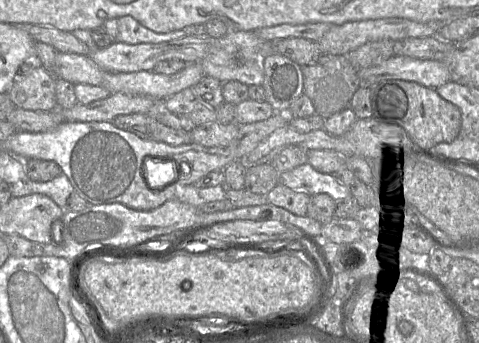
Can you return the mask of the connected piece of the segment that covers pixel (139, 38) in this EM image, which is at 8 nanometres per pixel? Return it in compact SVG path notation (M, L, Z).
M130 15L118 18L119 34L117 40L128 44L161 43L188 36L188 27L168 33L156 33Z

